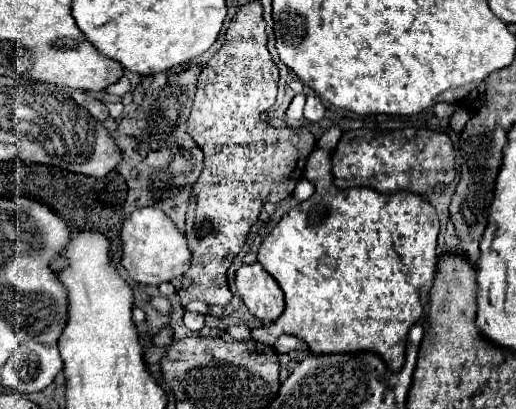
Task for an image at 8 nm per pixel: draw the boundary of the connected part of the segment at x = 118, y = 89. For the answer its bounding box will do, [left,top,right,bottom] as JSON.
[104,77,130,97]

